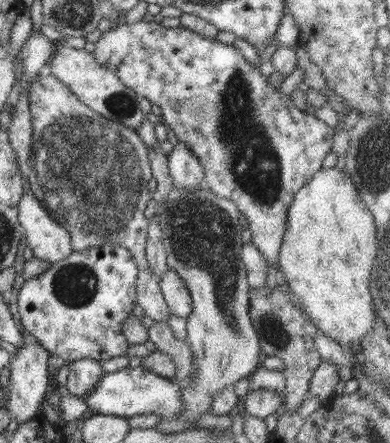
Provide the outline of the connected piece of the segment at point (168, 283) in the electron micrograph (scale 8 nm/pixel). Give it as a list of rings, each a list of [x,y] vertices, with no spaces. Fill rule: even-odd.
[[[167,269],[160,278],[160,288],[171,315],[184,320],[189,317],[192,312],[192,297],[181,275],[173,269]]]

